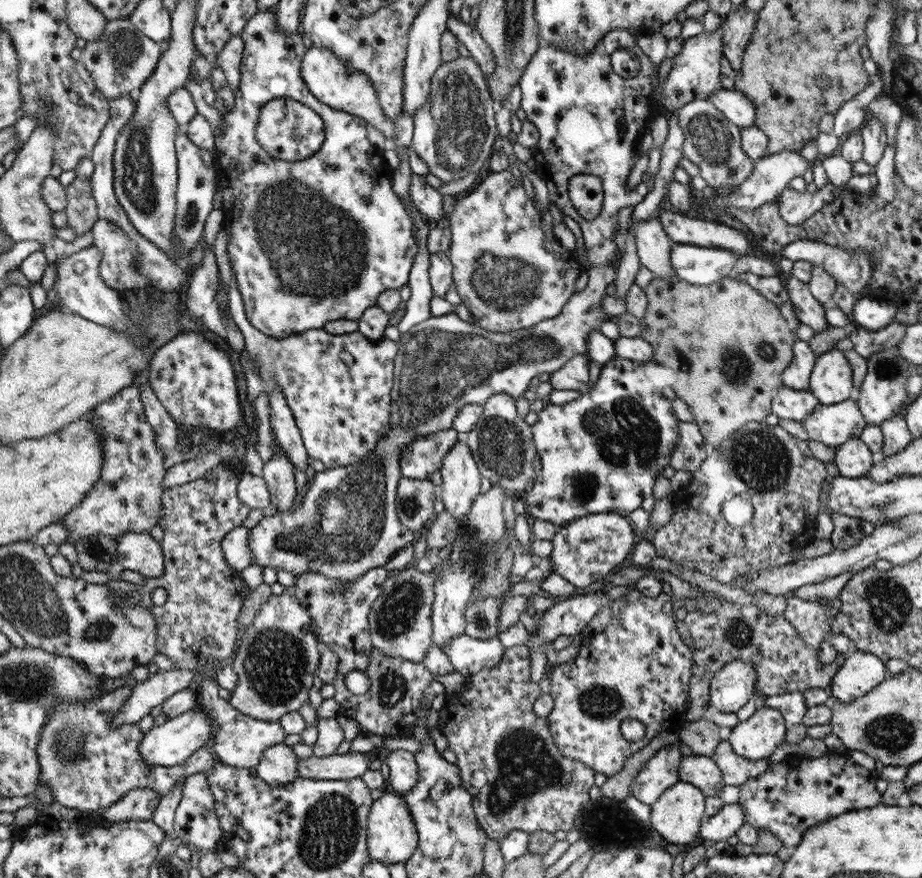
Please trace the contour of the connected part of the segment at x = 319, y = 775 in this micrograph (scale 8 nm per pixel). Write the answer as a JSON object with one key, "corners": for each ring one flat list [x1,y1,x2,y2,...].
{"corners":[[348,752,330,756,312,755,299,759,299,778,316,780,350,780,361,777,370,769,370,759,364,753]]}

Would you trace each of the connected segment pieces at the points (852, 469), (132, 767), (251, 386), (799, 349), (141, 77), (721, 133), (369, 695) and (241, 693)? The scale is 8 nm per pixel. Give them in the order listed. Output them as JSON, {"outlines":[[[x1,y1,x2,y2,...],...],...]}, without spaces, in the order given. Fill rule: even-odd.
{"outlines":[[[852,437,836,447,833,462,839,469,839,476,860,478,866,476,876,458,862,440]],[[123,685,112,693,100,696,86,704,60,702,39,740,39,763,43,775,39,784,52,791,54,802,66,808,76,808,85,814,96,813,119,802,128,791,136,788,156,789,162,798,174,784,184,778,184,766,151,766,140,753,142,732,136,724,115,726,116,715,132,696,132,687]],[[234,272,231,277,229,310,245,340,240,363,245,371,248,404,255,405,255,399,262,391,269,393,274,386,280,386,286,403,292,410,310,460,320,460,327,469,332,469,361,462,366,456,370,456,371,452,378,447,380,439,391,428,389,426,391,424,390,394,393,388,394,359,398,354,397,342,385,336,379,340,367,339,359,330,336,336,324,329,312,329,280,338,280,340,272,338,248,322,244,312,244,301,242,301,238,285,234,280],[253,359,258,367,257,373,252,369]],[[801,339,794,341,794,356,790,364,782,371,783,386,807,391,816,358,814,352,810,349,809,342]],[[126,19,107,21,107,28,99,40,87,42,79,60,95,80,96,88,108,99,136,94,139,88,153,75,161,59,163,45,154,43]],[[709,99,692,100,678,110,678,122,684,131,682,154,700,170,700,176,708,187,738,187,747,180,754,161,740,147,741,128,728,120]],[[378,648,371,652,371,663,365,671,370,679,370,689,366,694,352,694,344,686,344,675,336,675,334,699,344,708,349,718,358,722,359,730,364,735,377,734,383,738,411,736,418,722,422,693,429,690,434,679,422,663,414,663,394,656,384,656]],[[296,586,285,587,281,595,270,596,256,613,252,625,242,634,241,647,236,649,230,664,238,675,238,685,231,692,230,703,245,715,265,721,278,721,287,712,300,710,309,701,308,691,314,686,316,666,320,662,321,652,318,652,316,642,311,614,296,596]]]}

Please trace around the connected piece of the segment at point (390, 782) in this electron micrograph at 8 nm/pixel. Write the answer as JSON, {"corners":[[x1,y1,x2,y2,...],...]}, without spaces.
{"corners":[[393,749,385,759,390,767,386,786,395,794,411,791,418,783,418,764,412,751]]}

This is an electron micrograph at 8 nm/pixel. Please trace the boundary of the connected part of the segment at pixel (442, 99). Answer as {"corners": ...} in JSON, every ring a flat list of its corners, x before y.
{"corners":[[458,57,451,61,443,61,432,75,430,95,424,104,416,109,416,114,413,116,412,149,420,155,420,159,424,159,424,164,428,165,430,172,445,183,461,180,471,172,478,172,484,162,491,158,494,152,492,144,498,135,496,121,494,121,496,110,497,106,490,95,486,76,472,57]]}

